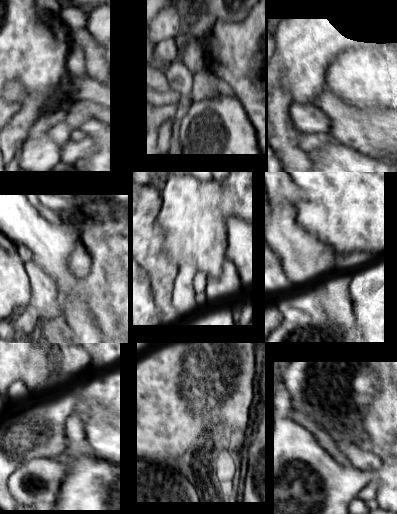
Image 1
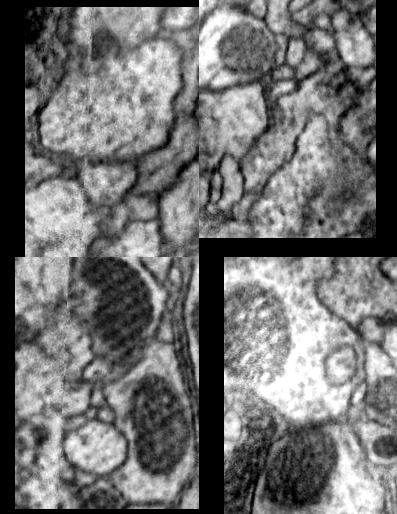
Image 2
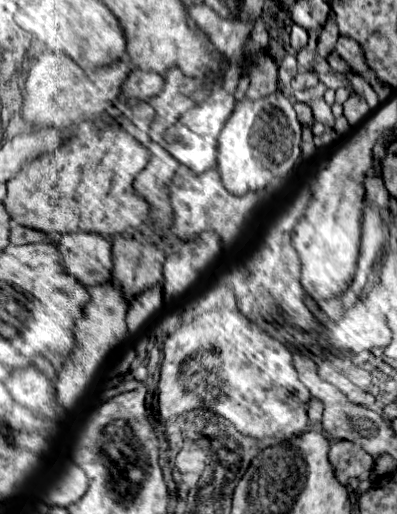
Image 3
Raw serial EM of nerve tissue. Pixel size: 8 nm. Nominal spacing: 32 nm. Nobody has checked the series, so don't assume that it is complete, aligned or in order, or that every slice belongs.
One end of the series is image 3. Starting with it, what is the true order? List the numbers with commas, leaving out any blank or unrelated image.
3, 1, 2

